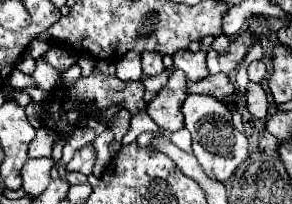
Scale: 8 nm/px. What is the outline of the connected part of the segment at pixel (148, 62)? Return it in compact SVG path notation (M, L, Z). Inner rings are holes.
M143 53L141 61L143 61L143 73L147 77L155 77L155 75L159 75L159 73L165 71L163 57L157 55L157 53Z

